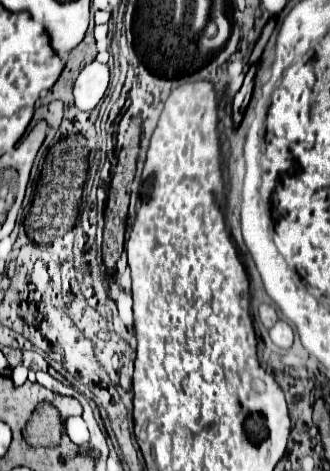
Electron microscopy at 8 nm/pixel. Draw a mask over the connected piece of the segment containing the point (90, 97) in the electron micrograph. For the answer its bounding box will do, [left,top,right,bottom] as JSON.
[74,61,108,111]

